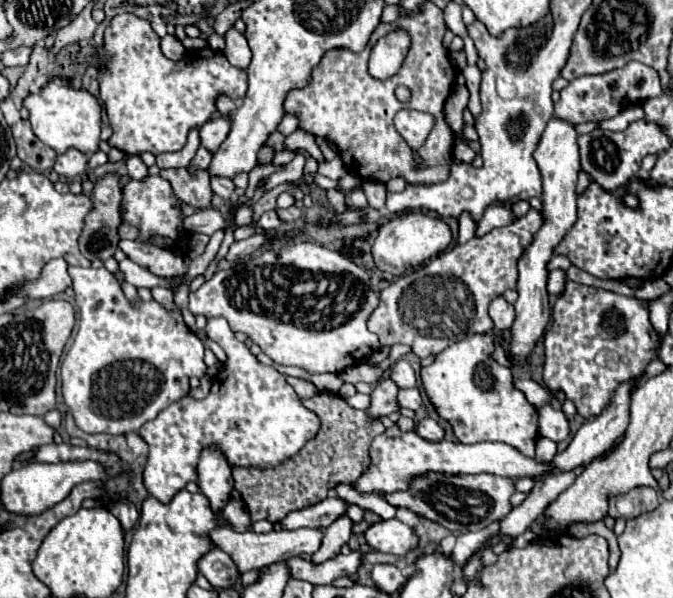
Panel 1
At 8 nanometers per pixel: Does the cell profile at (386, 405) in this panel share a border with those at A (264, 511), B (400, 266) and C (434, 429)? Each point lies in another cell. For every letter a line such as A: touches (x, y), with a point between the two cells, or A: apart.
A: touches (371, 416)
B: apart
C: apart

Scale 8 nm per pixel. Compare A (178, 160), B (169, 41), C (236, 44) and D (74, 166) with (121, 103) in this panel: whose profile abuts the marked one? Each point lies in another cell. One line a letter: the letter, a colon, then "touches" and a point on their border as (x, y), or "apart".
A: touches (183, 147)
B: touches (167, 56)
C: touches (231, 63)
D: apart

